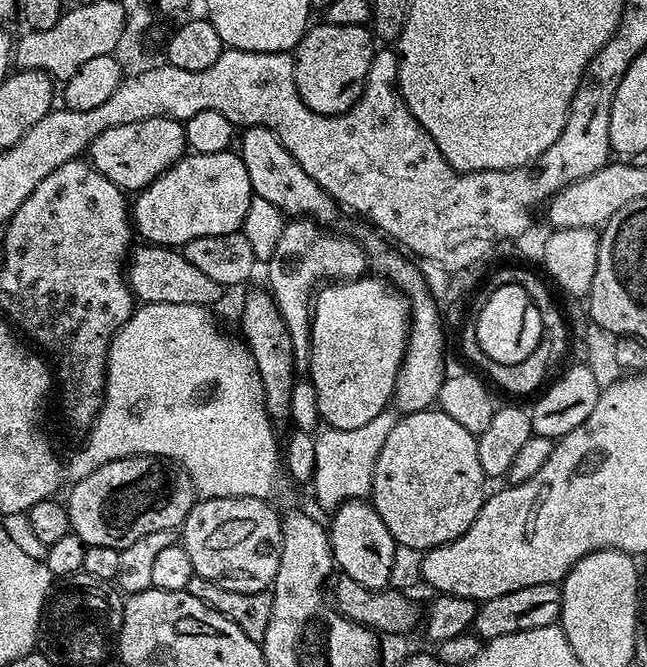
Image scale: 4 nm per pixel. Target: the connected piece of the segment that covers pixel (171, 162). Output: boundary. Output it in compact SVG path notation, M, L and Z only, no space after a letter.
M146 118L142 122L130 122L130 126L114 126L114 130L106 130L94 138L90 149L90 163L97 172L100 172L110 182L114 182L125 193L135 194L145 188L150 182L154 182L170 166L174 166L186 155L188 143L184 133L184 125L181 121L162 118Z

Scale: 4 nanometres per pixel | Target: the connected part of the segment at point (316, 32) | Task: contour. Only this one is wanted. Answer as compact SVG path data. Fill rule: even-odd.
M313 23L294 49L296 89L314 110L323 116L337 116L358 102L374 55L374 36L363 24L334 26Z

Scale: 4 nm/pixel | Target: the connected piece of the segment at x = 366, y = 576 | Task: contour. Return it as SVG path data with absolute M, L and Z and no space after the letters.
M354 498L343 502L332 516L328 524L329 540L337 569L368 589L380 591L387 587L391 583L391 568L398 545L376 509L371 503Z

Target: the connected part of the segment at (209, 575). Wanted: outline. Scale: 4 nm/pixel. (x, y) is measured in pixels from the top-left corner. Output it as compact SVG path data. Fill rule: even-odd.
M249 496L197 499L190 514L186 514L182 525L182 543L186 554L190 554L190 566L193 573L222 586L222 590L238 590L238 594L269 591L280 561L281 521L278 512L276 516L275 510L270 505L268 500Z

